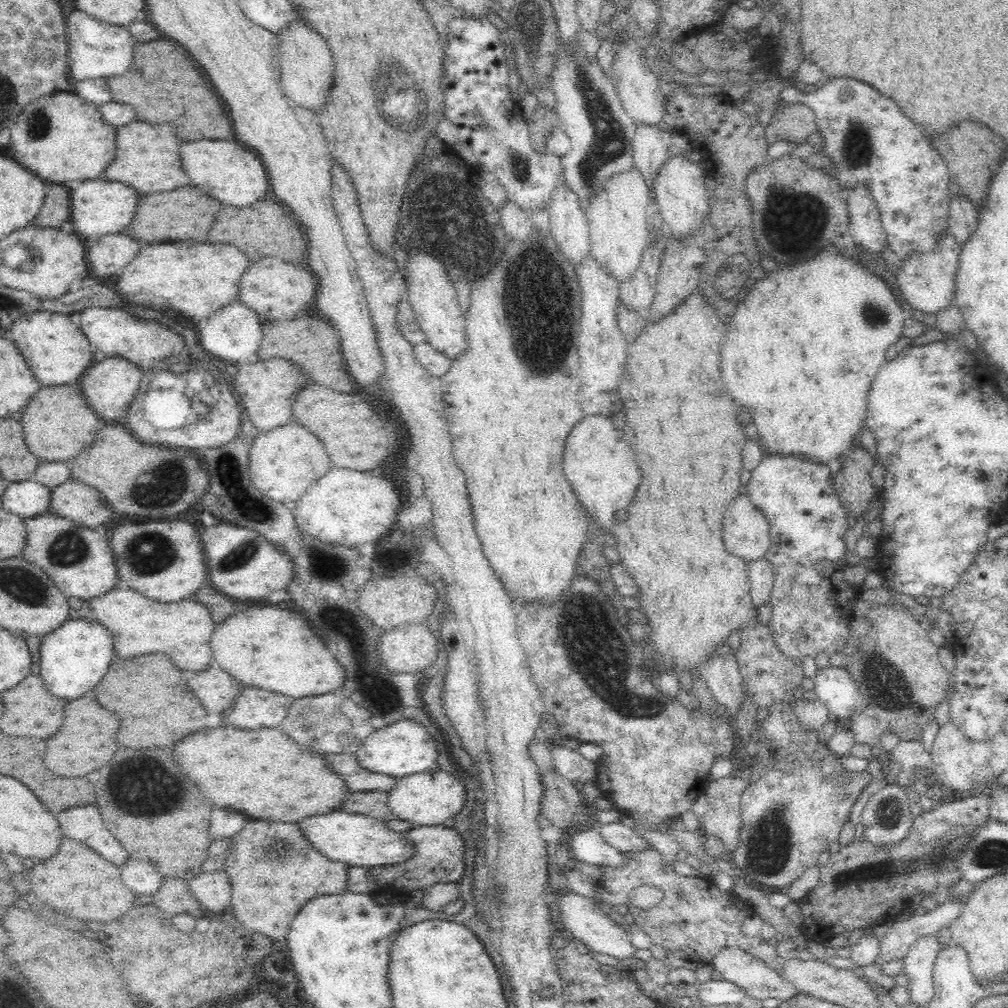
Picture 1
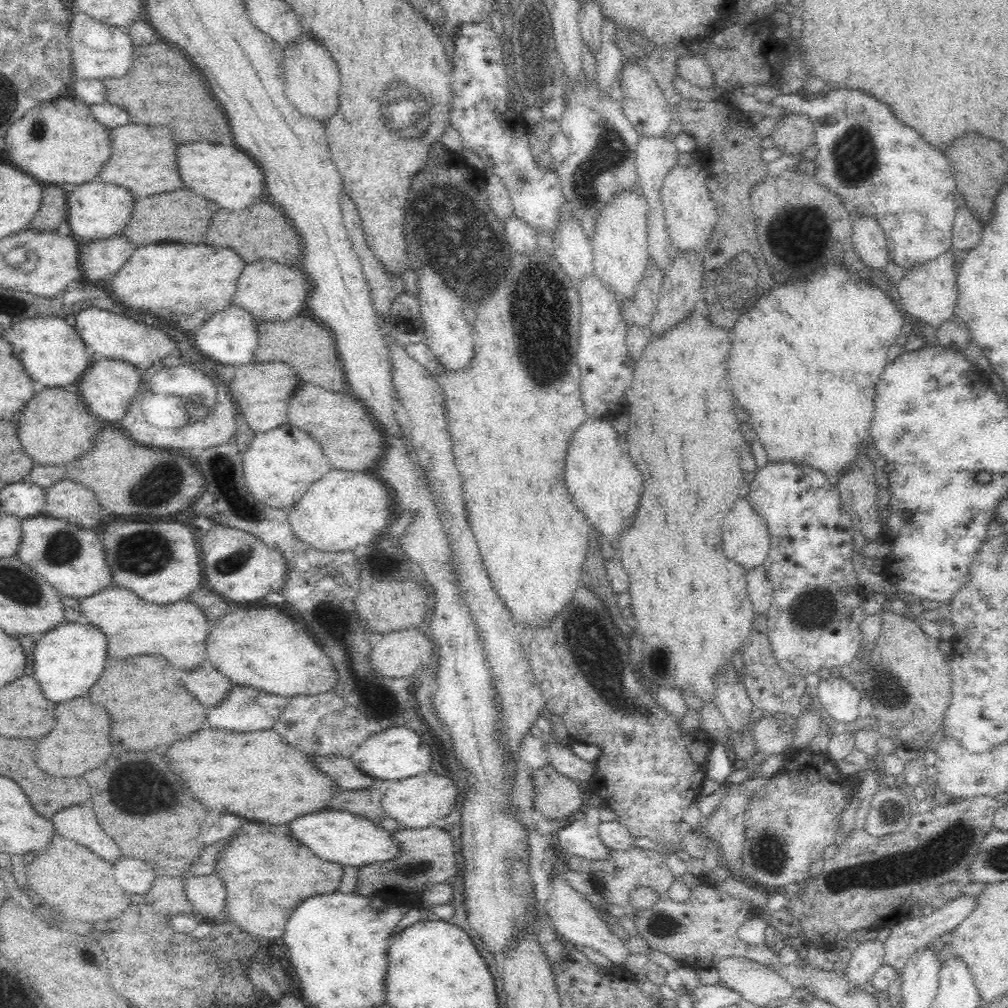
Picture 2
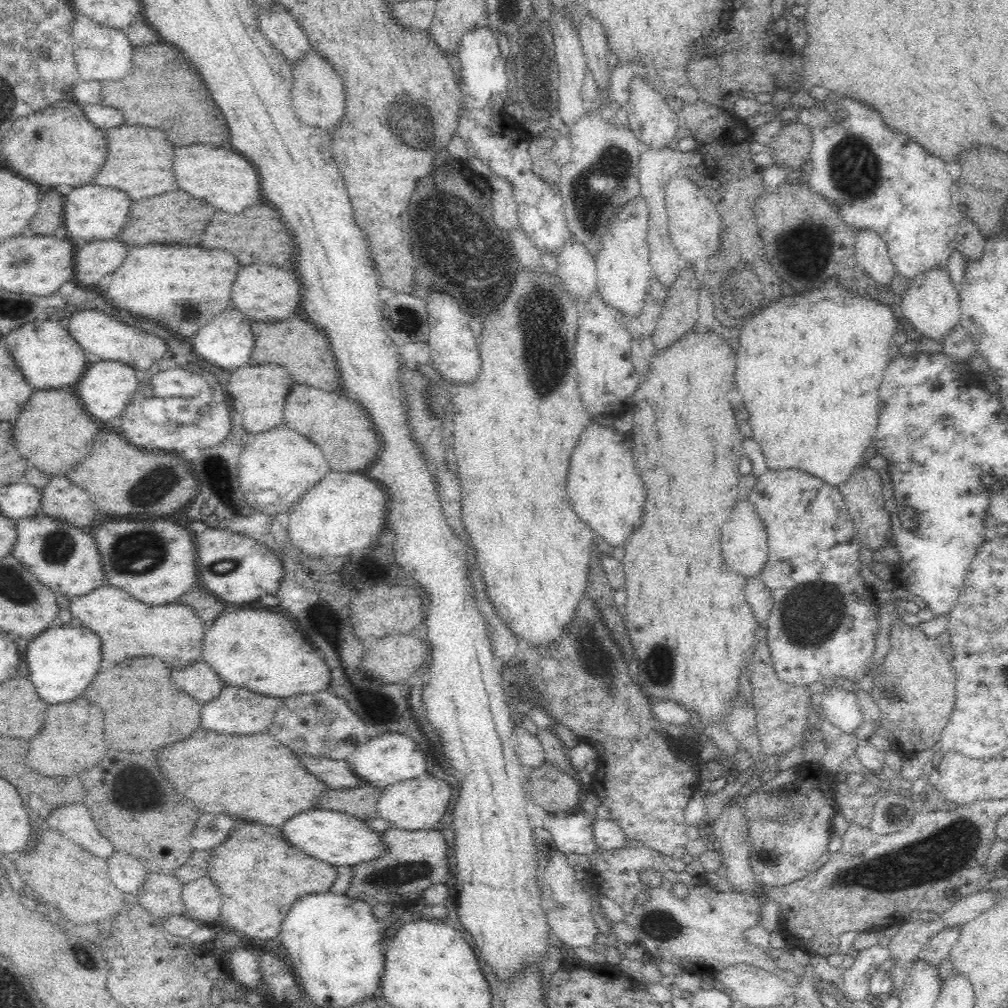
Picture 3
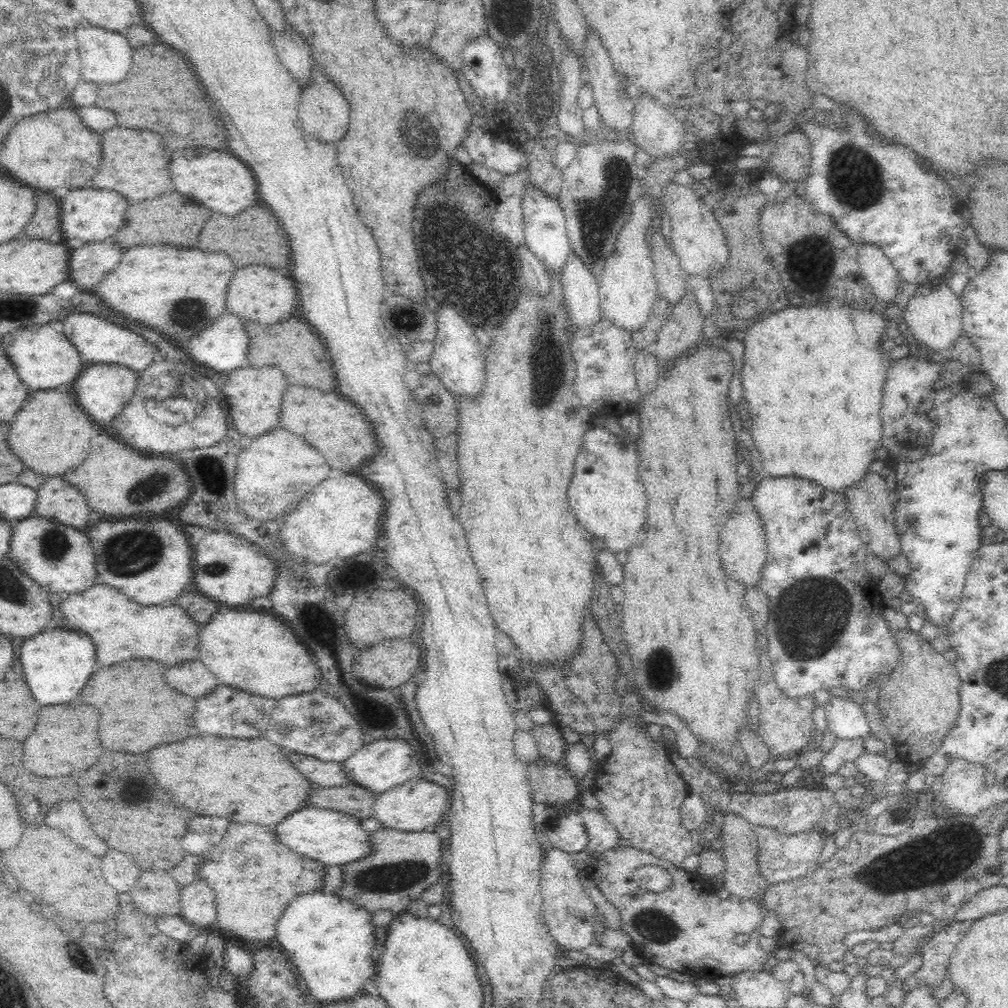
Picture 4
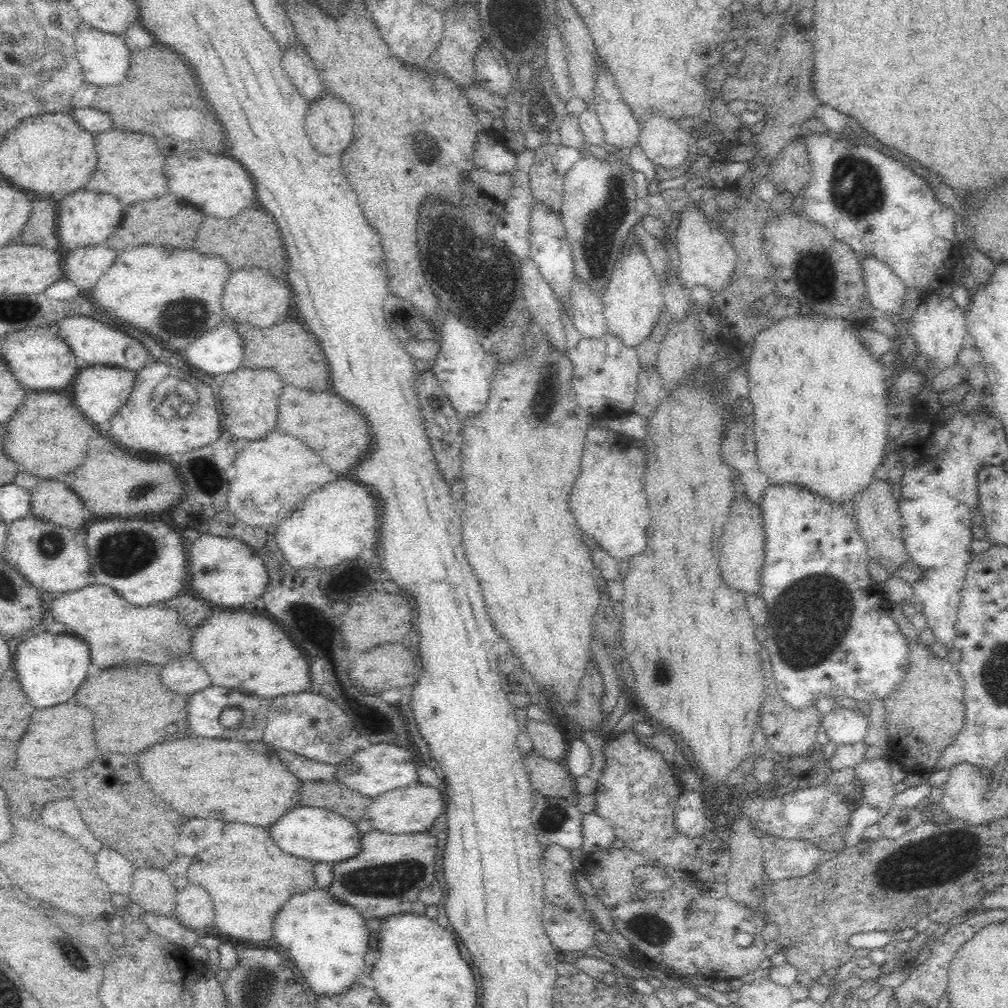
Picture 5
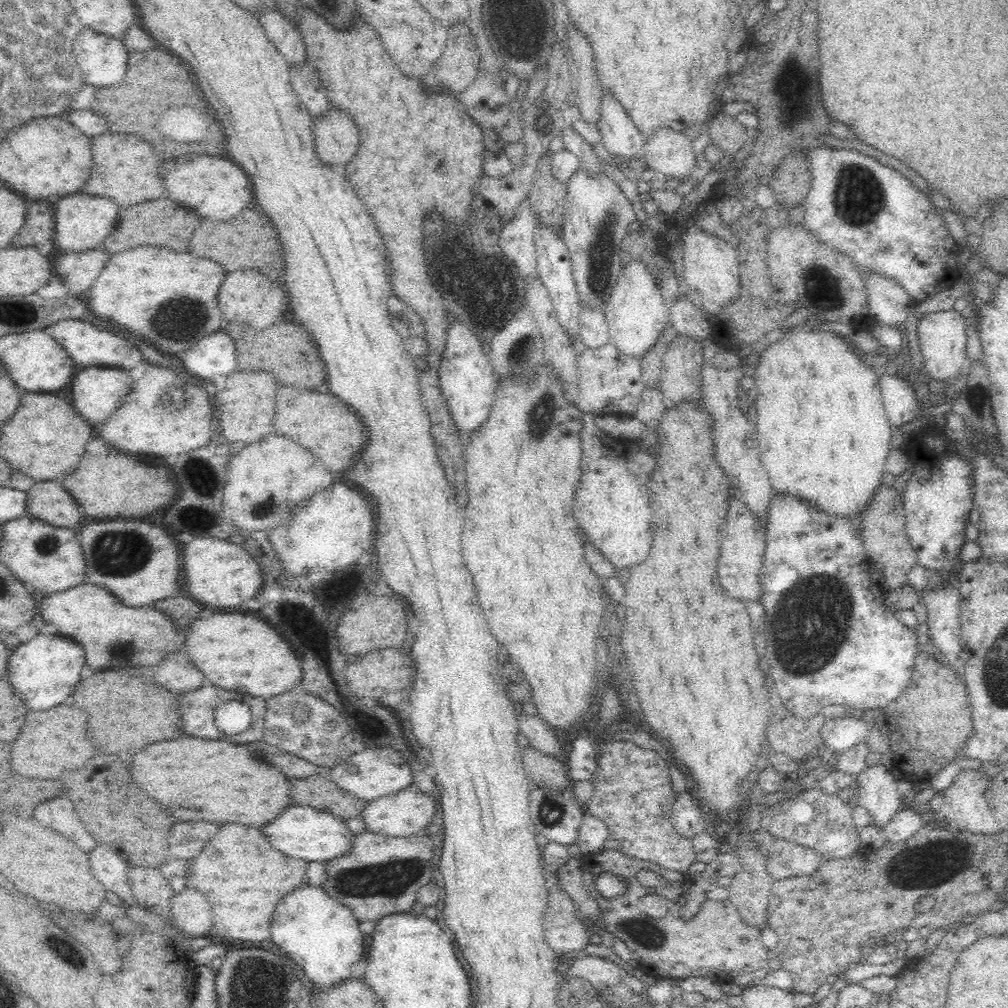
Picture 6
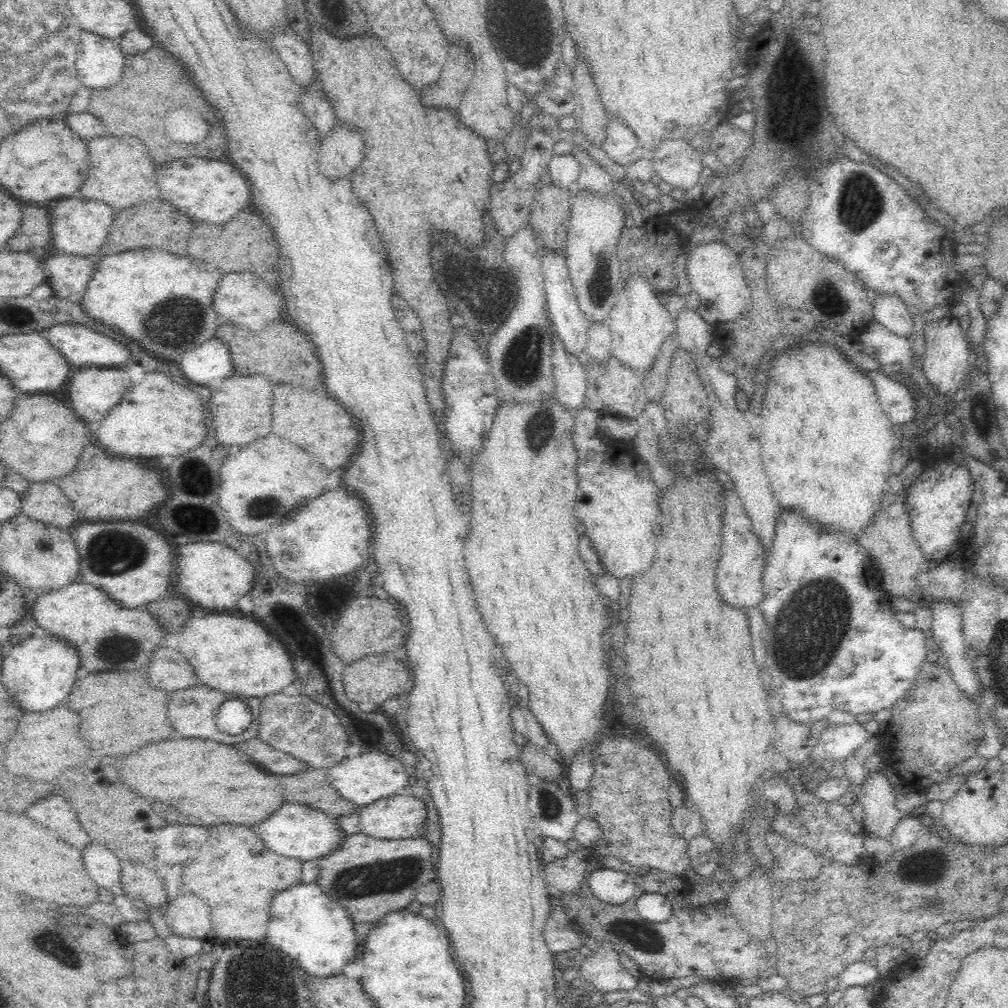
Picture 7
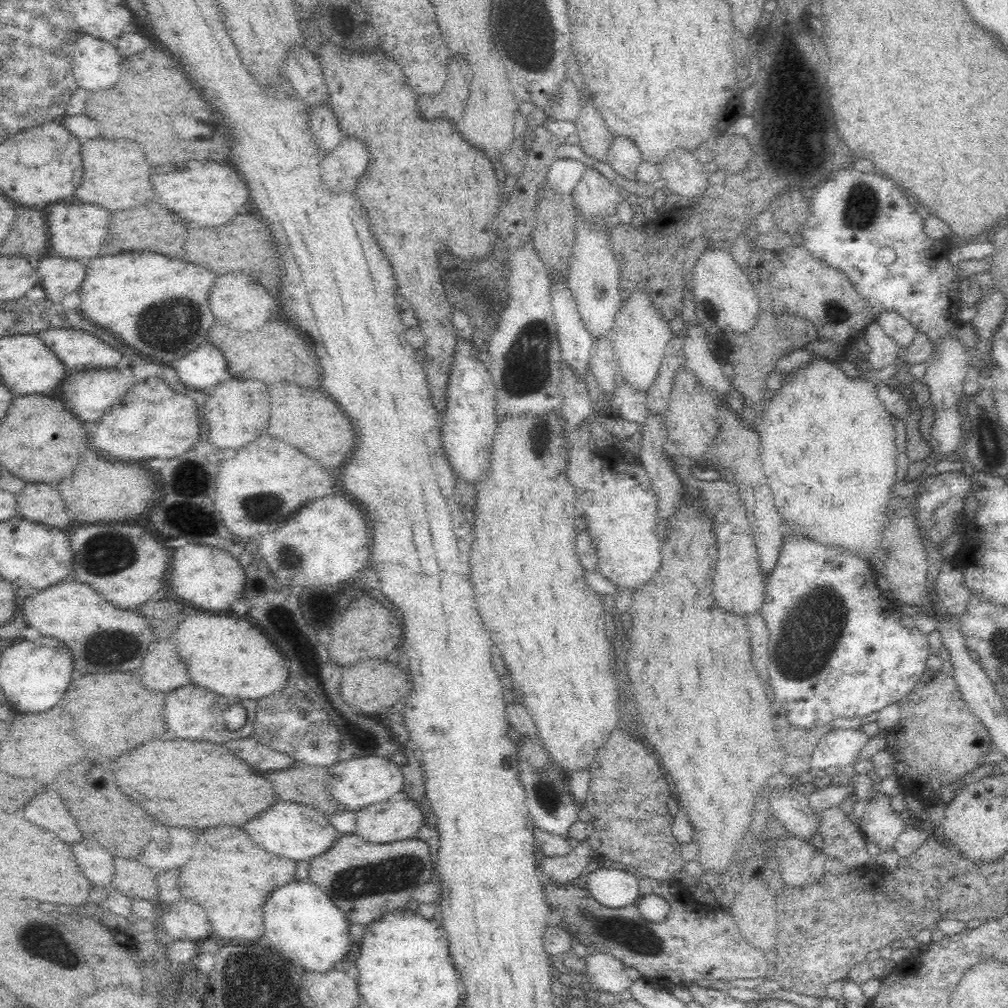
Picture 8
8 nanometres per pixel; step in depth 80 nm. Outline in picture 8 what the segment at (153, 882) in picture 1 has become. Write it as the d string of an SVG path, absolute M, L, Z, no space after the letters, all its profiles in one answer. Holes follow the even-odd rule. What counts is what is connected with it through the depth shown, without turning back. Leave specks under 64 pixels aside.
M76 842L70 846L76 858L76 864L80 866L80 870L94 882L96 887L103 888L110 886L112 882L112 874L114 874L114 866L112 866L112 856L100 848L94 842ZM102 884L102 886L100 886Z

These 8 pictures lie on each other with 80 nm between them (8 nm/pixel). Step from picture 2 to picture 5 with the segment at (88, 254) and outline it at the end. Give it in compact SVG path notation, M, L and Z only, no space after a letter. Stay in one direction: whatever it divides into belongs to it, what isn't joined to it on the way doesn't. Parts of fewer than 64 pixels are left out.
M104 244L67 251L61 260L62 278L72 281L80 292L88 292L98 282L102 272L114 264L116 256L118 254L104 248Z

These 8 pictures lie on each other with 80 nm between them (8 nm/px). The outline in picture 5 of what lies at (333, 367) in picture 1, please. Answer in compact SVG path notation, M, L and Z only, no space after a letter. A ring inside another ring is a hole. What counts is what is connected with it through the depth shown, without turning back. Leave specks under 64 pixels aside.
M284 322L282 326L270 326L270 328L264 328L264 330L254 328L252 332L248 330L242 338L244 338L244 350L246 350L246 356L242 360L244 368L272 368L272 370L278 370L280 374L284 374L282 380L286 384L294 384L298 388L308 388L312 382L318 382L318 374L322 372L320 380L324 380L324 386L326 386L328 366L326 366L324 354L322 354L322 350L316 348L318 340L306 330L304 324ZM254 358L256 358L256 364L252 364ZM312 372L316 372L316 374L312 374Z

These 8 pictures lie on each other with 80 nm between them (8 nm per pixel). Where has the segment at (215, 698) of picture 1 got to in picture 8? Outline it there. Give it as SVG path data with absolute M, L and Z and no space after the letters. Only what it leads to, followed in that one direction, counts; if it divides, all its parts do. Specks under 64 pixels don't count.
M161 636L149 645L142 668L142 684L152 690L168 692L190 683L186 667L173 651L169 638Z

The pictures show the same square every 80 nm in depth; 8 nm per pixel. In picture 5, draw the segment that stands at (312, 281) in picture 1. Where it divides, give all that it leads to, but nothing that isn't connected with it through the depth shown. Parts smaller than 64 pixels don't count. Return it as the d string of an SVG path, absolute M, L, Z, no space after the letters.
M242 268L230 274L222 294L222 308L226 316L232 318L234 322L250 322L258 328L266 328L276 324L278 320L285 320L290 306L290 294L292 292L286 282L278 282L276 278L264 274L264 270Z

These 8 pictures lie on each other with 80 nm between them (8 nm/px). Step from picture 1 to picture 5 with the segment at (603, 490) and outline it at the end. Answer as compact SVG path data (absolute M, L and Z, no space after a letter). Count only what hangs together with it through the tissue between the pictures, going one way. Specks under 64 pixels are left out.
M590 425L585 434L583 455L580 463L580 474L572 487L569 508L572 517L584 534L592 536L598 548L604 550L616 560L628 560L646 548L646 528L650 526L650 516L646 508L646 492L642 484L646 454L636 446L635 439L624 434L615 433L604 427Z

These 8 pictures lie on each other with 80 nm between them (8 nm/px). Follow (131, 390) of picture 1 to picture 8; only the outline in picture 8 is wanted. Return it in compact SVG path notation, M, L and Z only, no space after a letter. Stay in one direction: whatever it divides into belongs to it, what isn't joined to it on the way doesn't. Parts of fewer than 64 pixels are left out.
M84 369L69 372L62 382L65 406L78 420L94 422L110 404L133 386L116 370Z

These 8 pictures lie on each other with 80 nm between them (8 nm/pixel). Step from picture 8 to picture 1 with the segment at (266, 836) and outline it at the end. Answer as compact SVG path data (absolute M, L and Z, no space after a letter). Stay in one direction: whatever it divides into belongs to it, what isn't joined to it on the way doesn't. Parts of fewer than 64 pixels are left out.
M336 810L322 816L308 816L298 822L302 834L312 846L328 856L331 861L349 864L350 866L384 866L398 864L414 856L414 847L408 839L404 840L401 832L389 830L388 825L374 817Z

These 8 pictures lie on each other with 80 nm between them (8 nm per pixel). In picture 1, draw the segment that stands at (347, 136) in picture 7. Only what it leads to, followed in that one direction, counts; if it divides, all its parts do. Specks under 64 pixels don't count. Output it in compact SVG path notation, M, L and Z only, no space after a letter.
M296 18L291 22L291 27L282 31L276 37L280 50L280 68L282 68L282 86L284 92L302 108L318 112L330 94L332 76L334 76L334 60L330 48L324 38L316 30L308 27L302 19Z

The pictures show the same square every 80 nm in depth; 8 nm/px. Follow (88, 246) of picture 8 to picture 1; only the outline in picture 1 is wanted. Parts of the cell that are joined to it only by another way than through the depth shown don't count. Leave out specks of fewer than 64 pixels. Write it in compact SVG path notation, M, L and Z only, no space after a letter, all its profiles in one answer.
M104 178L82 182L78 188L70 190L69 197L72 202L69 220L72 221L73 232L84 240L96 235L124 232L138 208L138 192L134 188Z

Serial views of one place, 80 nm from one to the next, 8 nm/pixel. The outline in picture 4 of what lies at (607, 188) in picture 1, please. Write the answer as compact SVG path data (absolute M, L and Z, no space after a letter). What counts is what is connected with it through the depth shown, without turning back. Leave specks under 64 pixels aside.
M638 197L627 225L621 235L618 235L615 250L607 260L603 276L599 278L601 314L606 316L611 325L626 330L630 336L636 330L641 331L640 328L650 320L650 312L658 298L657 280L653 273L654 263L644 239L644 234L648 234L646 228L650 221L648 203Z

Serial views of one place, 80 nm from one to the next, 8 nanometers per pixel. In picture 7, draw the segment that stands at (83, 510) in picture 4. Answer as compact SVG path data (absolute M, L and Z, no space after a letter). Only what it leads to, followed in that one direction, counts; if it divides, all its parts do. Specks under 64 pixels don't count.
M52 482L30 484L20 493L20 504L25 516L47 525L67 530L79 522L78 513L72 510L70 501Z

